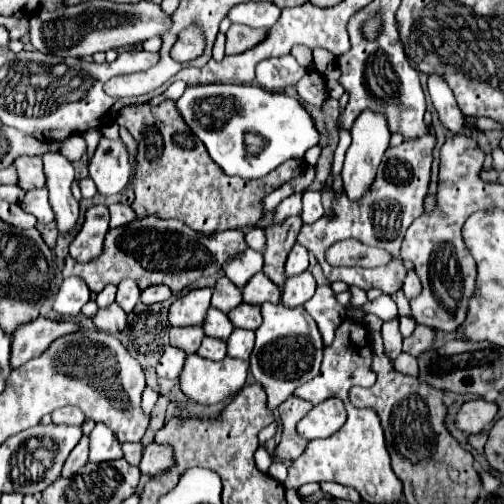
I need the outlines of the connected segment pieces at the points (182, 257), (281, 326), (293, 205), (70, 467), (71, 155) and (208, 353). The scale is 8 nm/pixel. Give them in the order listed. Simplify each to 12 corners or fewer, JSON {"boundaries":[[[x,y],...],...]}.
{"boundaries":[[[177,219],[109,229],[101,257],[67,257],[93,293],[129,277],[177,295],[247,249],[241,229]],[[261,305],[251,373],[275,411],[317,377],[323,341],[305,307]],[[301,193],[277,205],[273,223],[281,225],[289,215],[301,213]],[[83,435],[63,465],[63,477],[77,473],[89,455],[89,437]],[[81,135],[67,137],[61,155],[79,161],[87,153],[87,143]],[[203,337],[197,355],[221,361],[227,357],[223,339]]]}

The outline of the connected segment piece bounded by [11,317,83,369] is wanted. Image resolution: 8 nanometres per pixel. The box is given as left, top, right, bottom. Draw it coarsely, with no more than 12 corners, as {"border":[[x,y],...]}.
{"border":[[37,317],[13,333],[11,367],[39,357],[75,321]]}

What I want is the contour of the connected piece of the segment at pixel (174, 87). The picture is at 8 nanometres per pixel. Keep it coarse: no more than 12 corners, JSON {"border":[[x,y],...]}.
{"border":[[175,81],[168,90],[154,97],[149,105],[164,99],[177,100],[185,91],[186,83]]}

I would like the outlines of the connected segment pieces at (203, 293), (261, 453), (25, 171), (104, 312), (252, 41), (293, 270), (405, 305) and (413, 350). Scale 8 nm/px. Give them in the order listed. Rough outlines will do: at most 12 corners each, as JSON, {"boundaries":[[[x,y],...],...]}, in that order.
{"boundaries":[[[193,289],[169,307],[173,327],[203,325],[211,289]],[[265,447],[255,451],[257,469],[269,469],[273,457]],[[17,157],[19,187],[45,185],[41,157]],[[117,303],[99,309],[93,323],[99,331],[117,335],[127,315]],[[231,25],[227,53],[235,55],[255,47],[265,29]],[[295,243],[285,263],[287,277],[309,267],[309,251]],[[403,291],[391,295],[399,307],[399,315],[411,316],[410,301]],[[417,325],[403,351],[419,357],[433,349],[435,331]]]}

